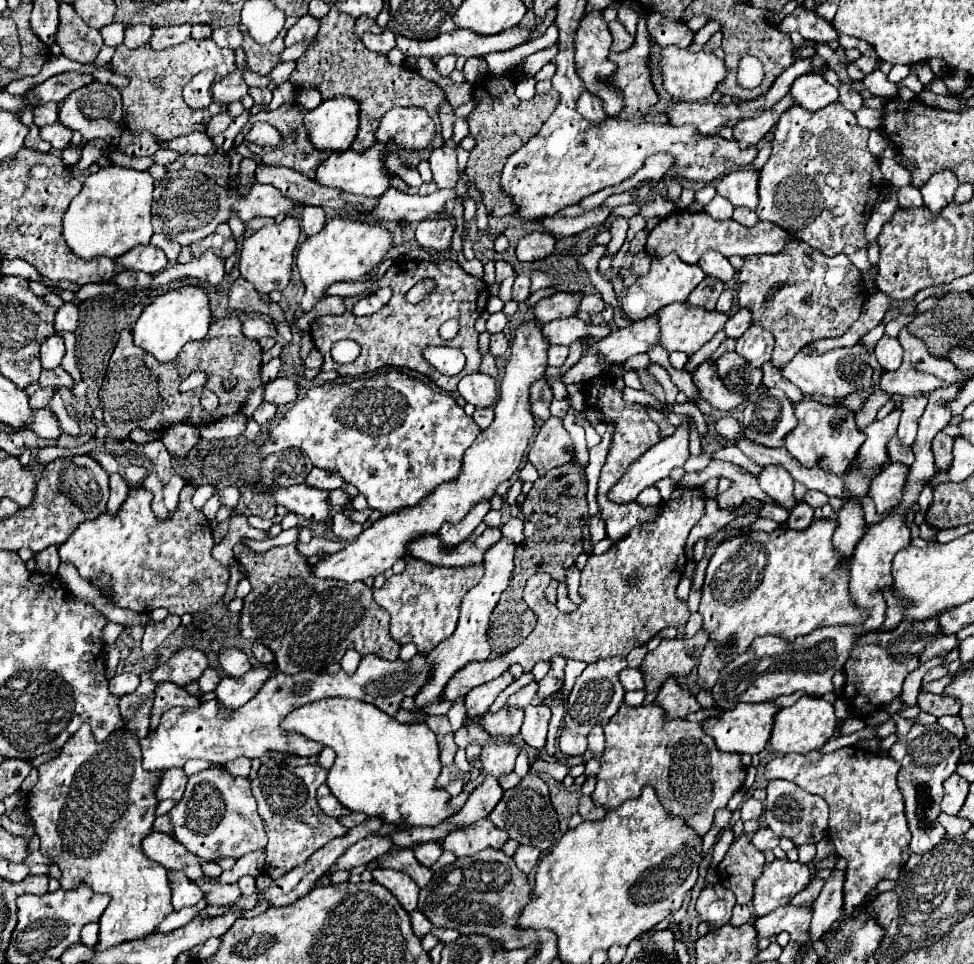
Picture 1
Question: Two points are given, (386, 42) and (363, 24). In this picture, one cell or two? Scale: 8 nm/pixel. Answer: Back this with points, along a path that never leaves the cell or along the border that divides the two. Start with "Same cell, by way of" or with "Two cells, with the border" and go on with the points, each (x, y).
Two cells, with the border (361, 41), (362, 35), (364, 33), (380, 34), (381, 32), (383, 32), (383, 29)

